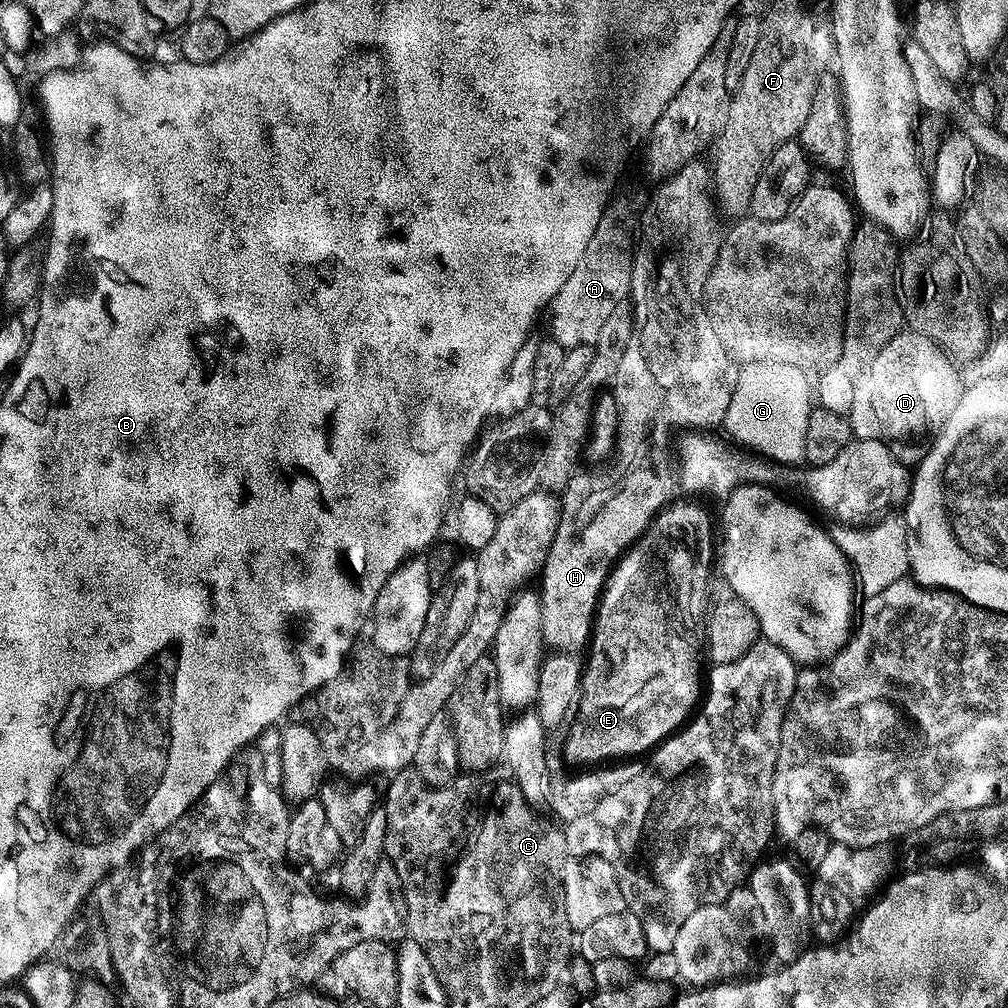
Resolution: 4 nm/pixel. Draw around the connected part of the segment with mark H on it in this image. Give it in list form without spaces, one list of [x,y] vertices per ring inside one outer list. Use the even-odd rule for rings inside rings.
[[[645,466],[624,480],[623,489],[612,492],[604,504],[591,513],[592,517],[585,522],[576,540],[563,544],[562,539],[555,539],[544,560],[544,577],[540,580],[538,595],[541,634],[549,649],[576,654],[589,643],[593,619],[614,565],[648,529],[656,513],[668,504],[665,495],[670,494],[669,477],[656,477],[653,469]]]

